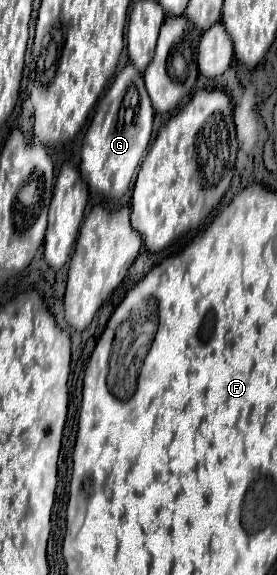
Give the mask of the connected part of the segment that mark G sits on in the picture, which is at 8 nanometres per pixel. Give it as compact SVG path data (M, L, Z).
M126 64L114 76L106 94L100 98L82 142L80 174L88 182L92 192L114 200L122 198L128 192L136 168L140 166L150 142L152 118L154 110L144 88L144 80L132 64Z

